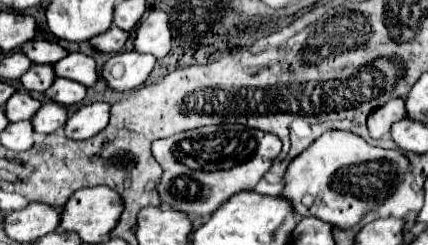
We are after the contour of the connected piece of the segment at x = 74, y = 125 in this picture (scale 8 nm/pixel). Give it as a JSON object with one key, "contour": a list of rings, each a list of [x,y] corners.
{"contour":[[[92,102],[76,110],[66,122],[66,136],[74,140],[86,140],[98,134],[110,118],[110,104],[108,102]]]}

